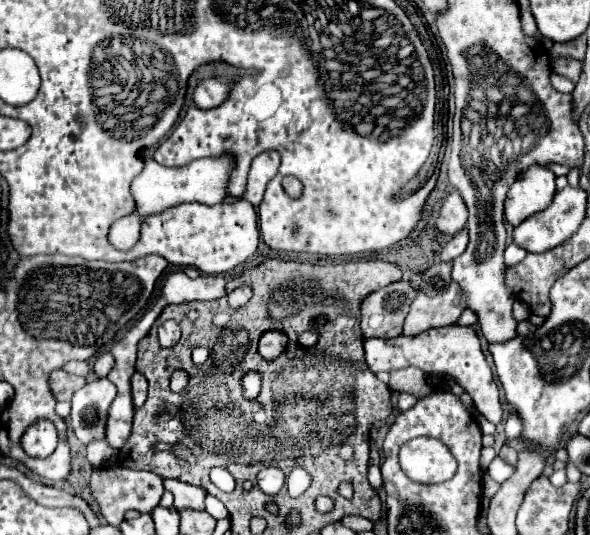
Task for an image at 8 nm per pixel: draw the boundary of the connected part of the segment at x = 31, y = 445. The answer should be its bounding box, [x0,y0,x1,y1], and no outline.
[22,420,58,458]

